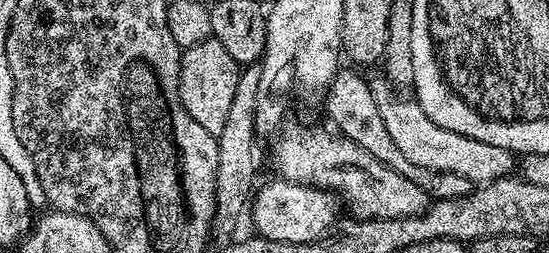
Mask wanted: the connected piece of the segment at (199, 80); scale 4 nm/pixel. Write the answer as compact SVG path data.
M216 40L196 43L183 49L184 85L178 85L178 93L184 93L183 103L188 105L188 111L196 115L196 123L204 127L204 131L218 134L224 131L224 122L228 120L228 111L232 107L232 98L236 96L236 83L240 66L228 51Z

